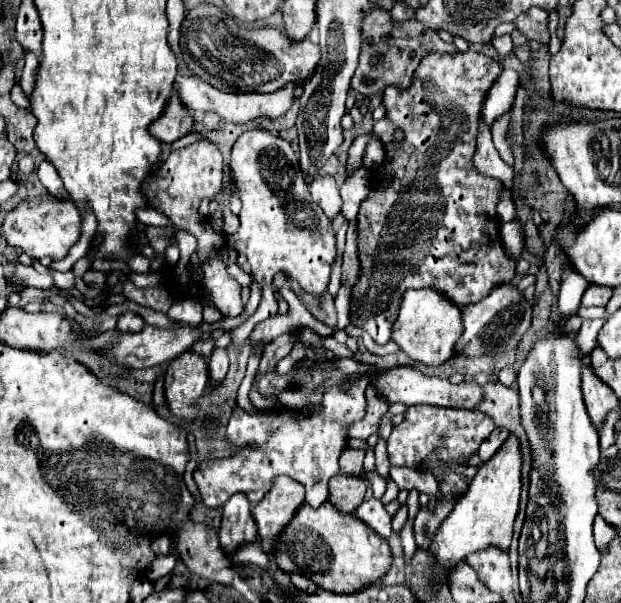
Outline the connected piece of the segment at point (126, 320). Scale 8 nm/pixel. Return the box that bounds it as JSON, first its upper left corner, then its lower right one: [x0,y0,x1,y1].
[119,313,145,333]

